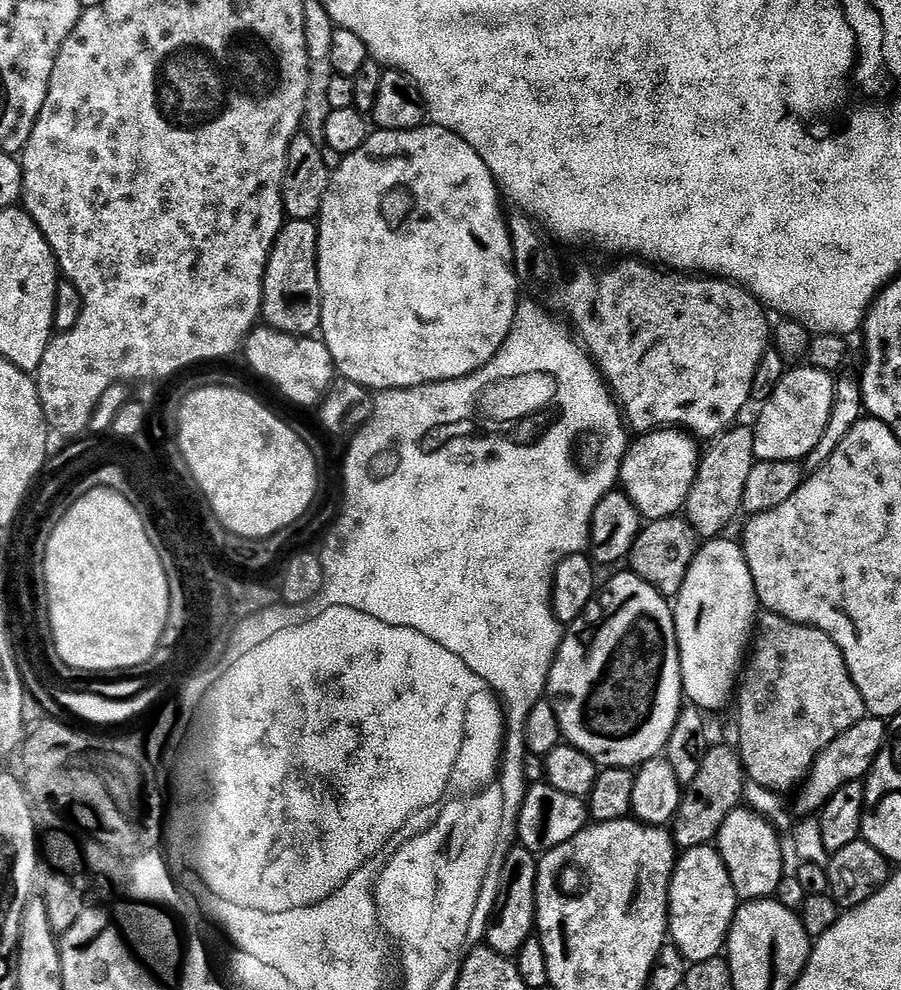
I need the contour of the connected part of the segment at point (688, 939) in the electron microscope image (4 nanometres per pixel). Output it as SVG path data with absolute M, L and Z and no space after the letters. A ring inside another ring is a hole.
M703 844L689 848L677 859L676 873L672 876L672 885L668 891L668 927L671 943L680 948L685 959L692 964L709 960L721 955L728 942L728 932L732 929L732 920L736 917L738 897L726 862L715 847Z

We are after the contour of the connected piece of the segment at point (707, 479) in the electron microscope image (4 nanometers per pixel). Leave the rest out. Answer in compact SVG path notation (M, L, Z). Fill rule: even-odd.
M741 426L733 427L731 430L723 433L723 435L721 435L719 439L717 439L715 443L713 443L717 444L714 445L713 448L709 450L709 452L707 449L707 451L703 453L702 461L700 463L700 473L696 476L696 481L694 482L694 486L692 487L692 492L688 495L688 503L686 505L686 519L688 523L691 524L692 529L695 530L697 537L703 538L705 541L723 537L725 533L727 533L724 531L727 530L728 523L730 523L736 515L741 515L742 509L744 507L744 491L746 490L746 482L750 478L750 470L752 469L753 464L757 463L757 458L755 456L755 434L753 432L753 429L748 426L747 428L740 427Z

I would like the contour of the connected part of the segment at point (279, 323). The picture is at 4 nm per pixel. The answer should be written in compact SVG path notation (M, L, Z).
M288 220L278 234L264 275L262 316L267 327L291 336L319 333L322 322L322 290L318 278L319 233L319 227L311 220Z

